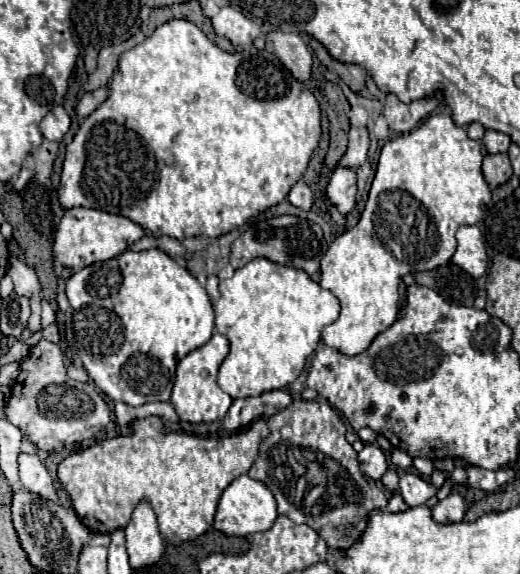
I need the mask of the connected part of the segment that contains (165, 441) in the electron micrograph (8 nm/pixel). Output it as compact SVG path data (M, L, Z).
M158 416L135 420L131 424L131 430L133 430L131 436L117 436L111 440L103 440L93 448L67 456L57 466L59 482L63 484L63 488L67 488L75 514L87 528L95 532L113 532L117 528L125 528L141 498L149 498L159 520L159 530L165 540L173 544L193 540L205 534L213 526L213 518L223 490L237 476L249 472L251 464L255 462L255 456L259 454L259 444L267 436L271 436L271 430L263 418L253 422L253 426L241 432L235 432L229 436L217 436L217 438L201 438L195 434L179 434L179 432L161 434L160 430L159 432L155 430L160 424L163 425Z

